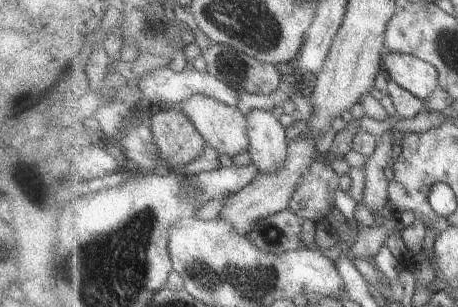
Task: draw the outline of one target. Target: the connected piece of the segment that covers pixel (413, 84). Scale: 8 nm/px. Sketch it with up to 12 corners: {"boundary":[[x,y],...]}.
{"boundary":[[384,54],[384,69],[423,101],[441,89],[437,66],[417,56]]}

